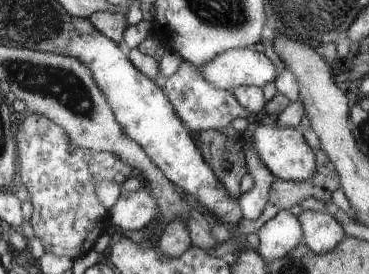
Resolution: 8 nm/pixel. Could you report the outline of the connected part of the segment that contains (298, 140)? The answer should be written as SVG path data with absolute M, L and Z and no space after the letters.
M259 125L255 129L255 133L251 135L250 145L257 153L258 159L275 178L292 180L293 182L304 182L315 174L317 169L317 154L306 141L306 137L301 133L299 128Z

